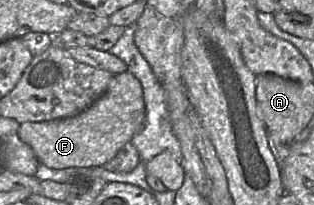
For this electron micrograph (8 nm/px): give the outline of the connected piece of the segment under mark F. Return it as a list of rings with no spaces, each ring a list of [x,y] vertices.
[[[126,71],[113,74],[106,92],[82,113],[60,120],[24,122],[20,124],[17,134],[22,142],[30,146],[40,163],[51,169],[103,166],[142,130],[145,119],[146,109],[142,86],[133,74]]]

